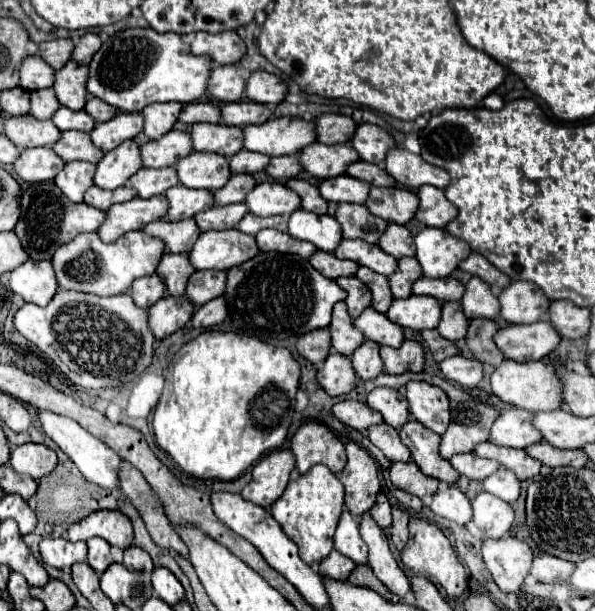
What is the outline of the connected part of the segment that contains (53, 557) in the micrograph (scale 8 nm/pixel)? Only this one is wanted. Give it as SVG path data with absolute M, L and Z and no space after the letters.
M45 539L39 545L43 563L69 571L73 563L87 559L87 543L71 543L65 539Z

